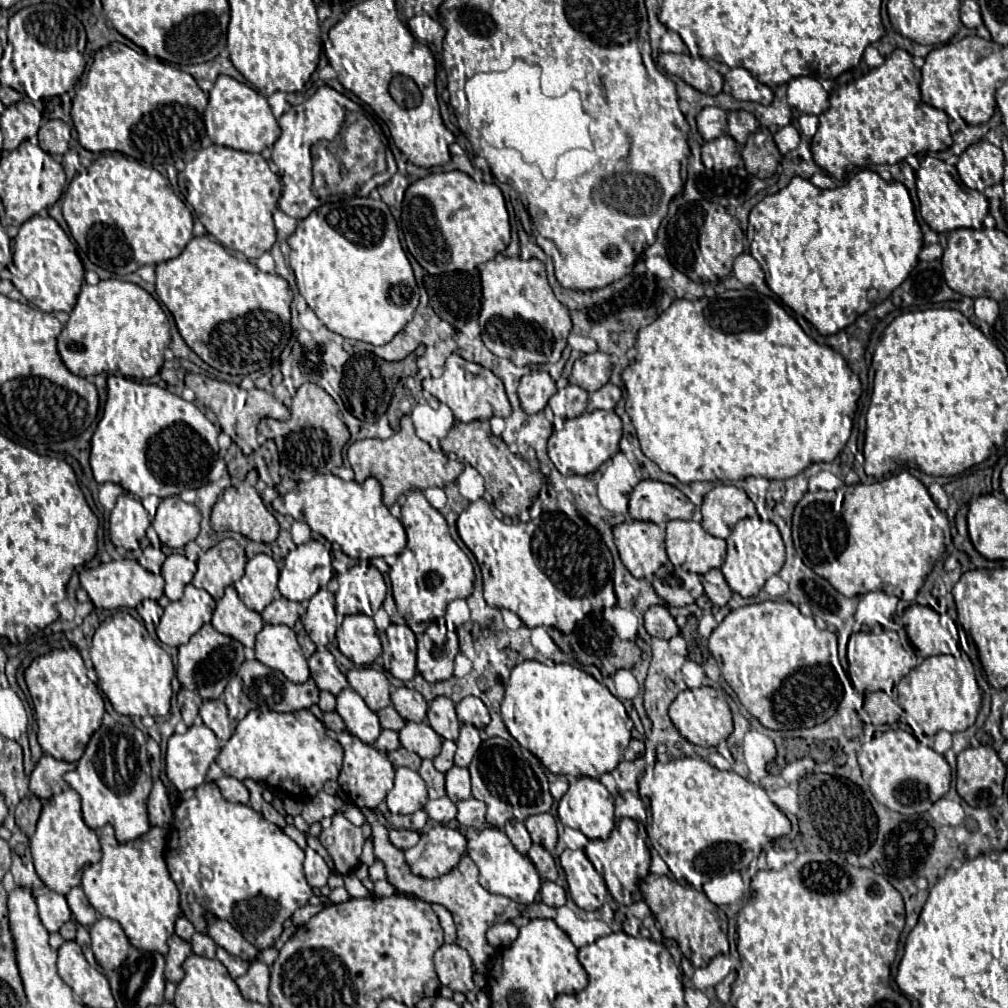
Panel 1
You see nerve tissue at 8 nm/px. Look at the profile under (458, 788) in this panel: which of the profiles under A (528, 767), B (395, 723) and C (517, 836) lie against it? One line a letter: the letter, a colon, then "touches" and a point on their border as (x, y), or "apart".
A: touches (469, 781)
B: apart
C: apart

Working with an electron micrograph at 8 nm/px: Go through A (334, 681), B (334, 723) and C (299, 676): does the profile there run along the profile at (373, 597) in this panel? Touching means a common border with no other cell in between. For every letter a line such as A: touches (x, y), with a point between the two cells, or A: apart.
A: apart
B: apart
C: apart

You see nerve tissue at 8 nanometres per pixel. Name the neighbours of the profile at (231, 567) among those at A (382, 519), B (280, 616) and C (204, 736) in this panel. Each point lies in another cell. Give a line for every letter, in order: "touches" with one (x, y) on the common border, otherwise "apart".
A: apart
B: apart
C: apart

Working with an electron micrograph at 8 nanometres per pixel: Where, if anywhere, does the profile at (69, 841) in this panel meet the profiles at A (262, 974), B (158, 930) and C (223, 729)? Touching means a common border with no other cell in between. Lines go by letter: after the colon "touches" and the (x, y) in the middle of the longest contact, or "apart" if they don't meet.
A: apart
B: touches (95, 862)
C: apart

